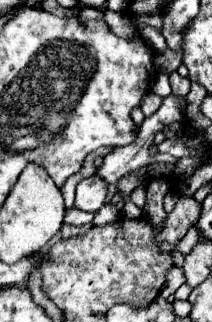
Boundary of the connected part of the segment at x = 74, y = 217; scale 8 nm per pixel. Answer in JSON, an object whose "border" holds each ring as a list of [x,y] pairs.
{"border":[[[70,208],[64,216],[66,224],[74,224],[74,226],[80,226],[80,224],[88,224],[92,222],[94,218],[94,212],[84,212],[84,210],[78,210],[78,208]]]}

